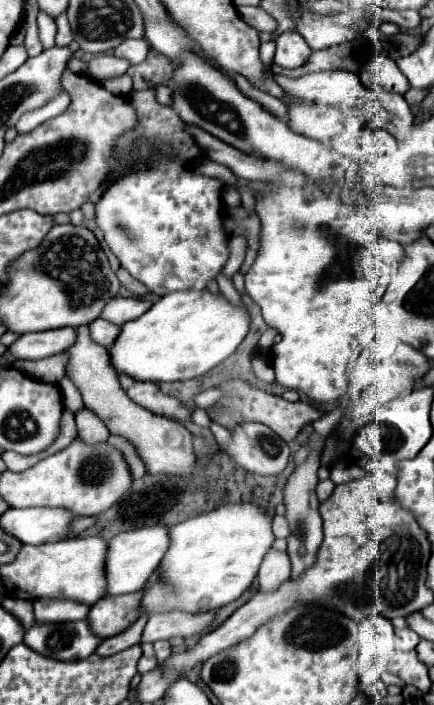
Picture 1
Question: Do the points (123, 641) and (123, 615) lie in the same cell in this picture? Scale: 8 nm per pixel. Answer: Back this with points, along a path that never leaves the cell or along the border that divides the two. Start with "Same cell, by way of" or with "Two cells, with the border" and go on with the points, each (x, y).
Two cells, with the border (103, 639), (114, 637), (114, 635), (119, 635), (120, 633), (123, 633), (124, 631), (126, 631), (128, 627), (131, 627), (142, 616), (142, 613)

